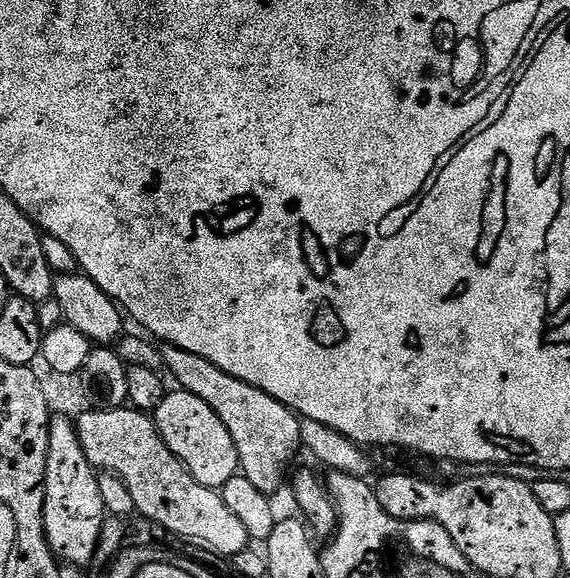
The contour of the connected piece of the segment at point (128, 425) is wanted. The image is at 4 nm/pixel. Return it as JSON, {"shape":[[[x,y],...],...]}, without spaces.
{"shape":[[[91,407],[88,410],[88,413],[77,417],[75,432],[79,434],[79,443],[89,463],[94,465],[96,470],[120,477],[125,487],[129,487],[129,495],[133,495],[136,510],[140,514],[143,512],[149,522],[167,530],[168,534],[176,533],[187,541],[196,541],[197,544],[204,545],[209,552],[220,553],[226,559],[232,559],[248,548],[249,538],[245,527],[235,518],[233,511],[225,507],[222,492],[197,483],[193,475],[189,475],[189,471],[175,458],[173,451],[165,447],[165,443],[159,438],[159,432],[155,429],[154,420],[148,414],[130,407],[121,409]]]}

